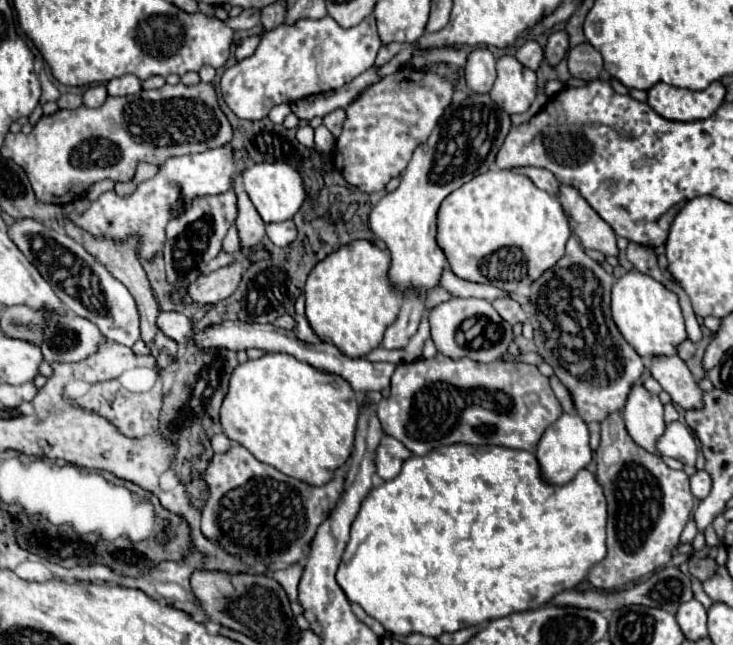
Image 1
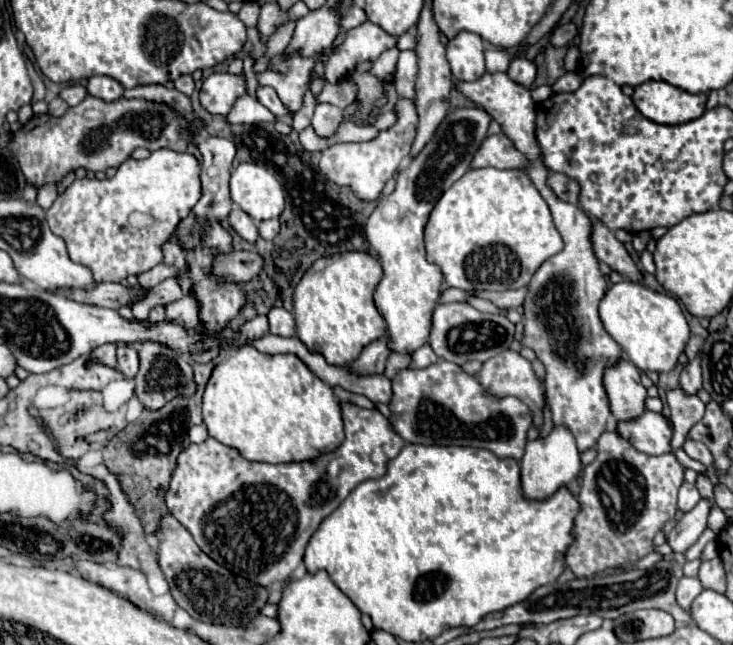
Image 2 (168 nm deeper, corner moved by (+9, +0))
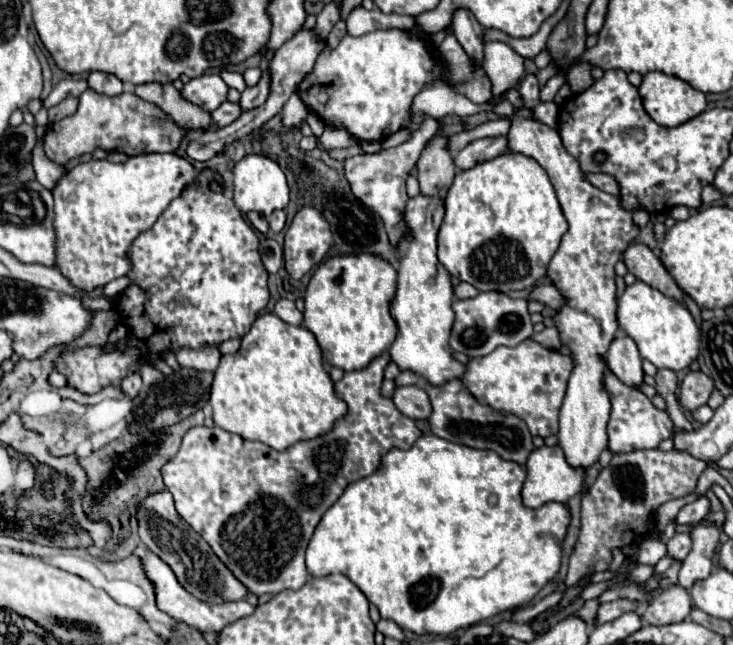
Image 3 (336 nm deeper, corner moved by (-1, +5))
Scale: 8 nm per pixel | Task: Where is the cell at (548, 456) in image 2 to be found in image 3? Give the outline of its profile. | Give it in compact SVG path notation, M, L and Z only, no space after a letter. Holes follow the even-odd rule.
M542 446L536 448L526 462L526 482L522 488L522 498L528 508L540 508L546 502L568 502L574 494L582 492L584 484L584 468L572 468L566 458L562 448L556 446Z

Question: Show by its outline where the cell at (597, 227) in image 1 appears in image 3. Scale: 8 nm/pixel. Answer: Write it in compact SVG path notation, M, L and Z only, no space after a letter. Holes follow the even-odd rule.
M636 242L628 244L628 248L622 254L622 260L628 272L632 272L638 280L664 292L666 296L672 296L674 300L682 300L682 290L648 246Z

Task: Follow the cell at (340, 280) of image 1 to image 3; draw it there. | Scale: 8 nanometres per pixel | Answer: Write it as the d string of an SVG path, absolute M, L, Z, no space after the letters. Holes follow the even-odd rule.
M376 254L334 256L318 266L304 292L304 326L316 336L324 362L342 370L360 370L374 356L388 350L396 338L396 322L390 316L390 300L396 292L396 270Z

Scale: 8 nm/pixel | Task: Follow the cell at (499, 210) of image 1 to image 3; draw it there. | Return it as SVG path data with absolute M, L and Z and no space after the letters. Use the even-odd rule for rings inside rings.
M508 152L456 174L446 192L444 204L446 216L438 232L438 260L452 276L476 286L482 292L510 292L534 286L546 276L546 266L568 230L568 222L560 210L554 186L550 184L546 172L524 154Z

